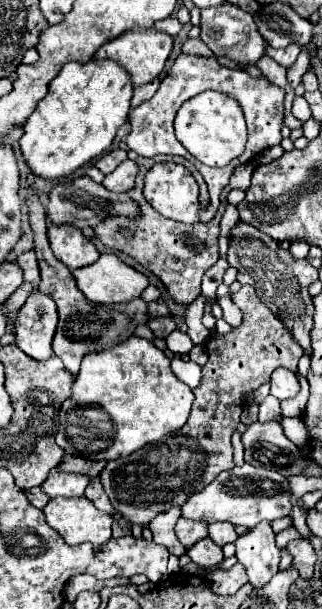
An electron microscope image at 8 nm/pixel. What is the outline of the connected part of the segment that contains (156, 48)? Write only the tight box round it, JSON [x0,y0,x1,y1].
[94,28,172,88]

